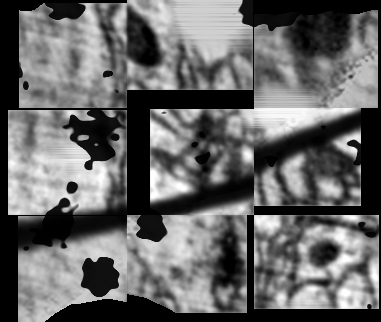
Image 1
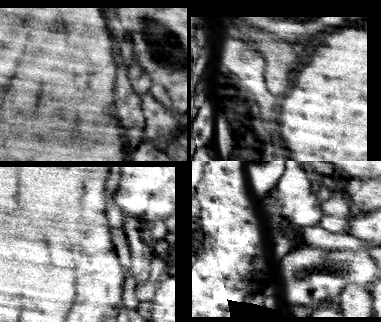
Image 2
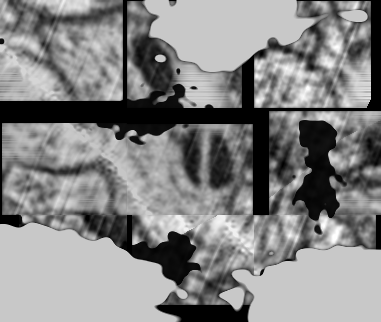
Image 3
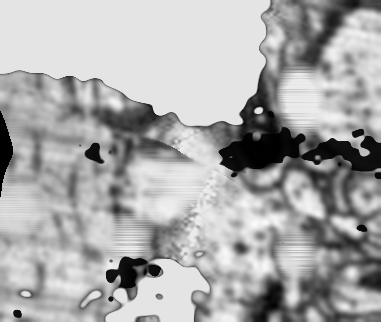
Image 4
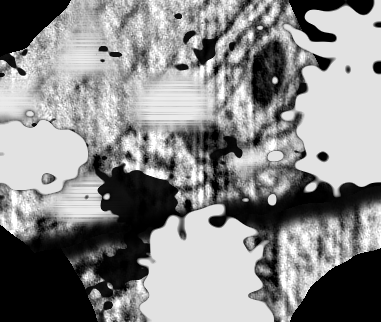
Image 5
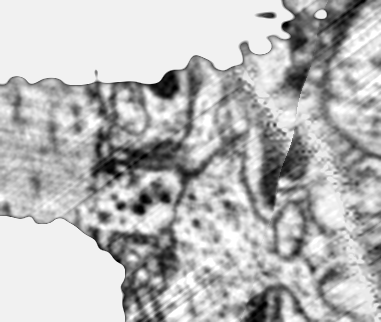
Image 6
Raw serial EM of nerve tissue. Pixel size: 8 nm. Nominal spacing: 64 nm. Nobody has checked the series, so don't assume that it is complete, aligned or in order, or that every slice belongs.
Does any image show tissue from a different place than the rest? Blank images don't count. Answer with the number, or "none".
3

